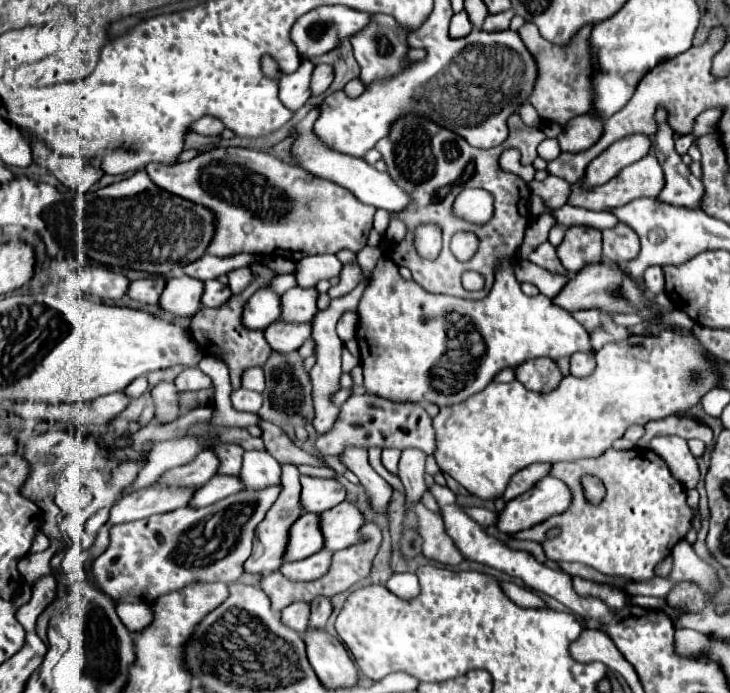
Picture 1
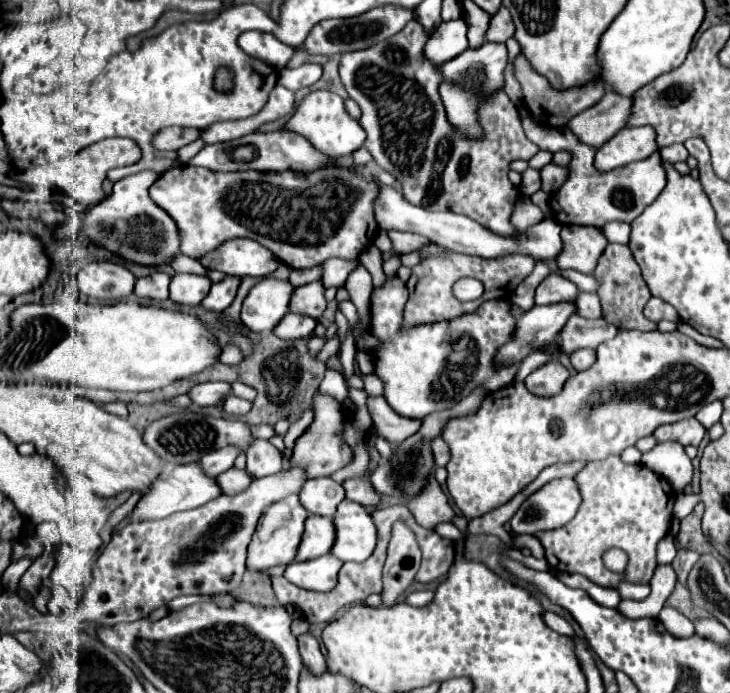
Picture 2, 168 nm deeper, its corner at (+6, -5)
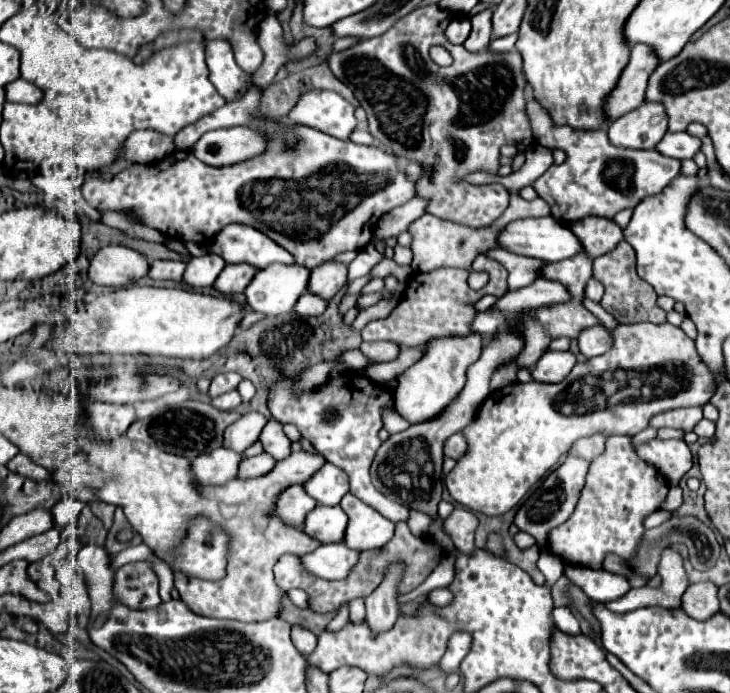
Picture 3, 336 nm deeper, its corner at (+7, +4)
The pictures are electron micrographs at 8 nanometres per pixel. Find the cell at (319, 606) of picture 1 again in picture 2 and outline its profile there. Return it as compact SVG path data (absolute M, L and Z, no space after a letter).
M306 633L306 635L300 635L298 637L298 645L300 645L300 657L302 657L302 663L306 665L306 669L312 673L312 675L322 675L326 671L326 659L324 655L320 653L320 645L318 641Z

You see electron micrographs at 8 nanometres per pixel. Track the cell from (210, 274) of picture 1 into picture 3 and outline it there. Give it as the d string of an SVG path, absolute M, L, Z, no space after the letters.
M243 224L225 226L207 250L221 256L229 264L247 262L257 270L263 270L275 262L293 264L293 256L287 250L277 246L265 234L259 234L259 230Z

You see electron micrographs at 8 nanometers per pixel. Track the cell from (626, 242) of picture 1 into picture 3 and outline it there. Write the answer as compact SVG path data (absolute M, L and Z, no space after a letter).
M619 242L615 250L599 256L593 260L593 276L605 286L605 294L601 298L601 306L619 322L619 324L635 324L635 322L665 322L665 310L661 310L655 300L655 290L637 276L635 272L635 250L629 242Z

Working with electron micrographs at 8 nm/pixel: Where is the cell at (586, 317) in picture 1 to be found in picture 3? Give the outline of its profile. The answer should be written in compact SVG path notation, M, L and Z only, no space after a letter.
M591 278L591 280L587 282L585 296L587 296L587 298L591 298L593 302L599 302L599 300L601 300L601 296L603 296L603 286L601 286L601 282L597 282L595 278Z

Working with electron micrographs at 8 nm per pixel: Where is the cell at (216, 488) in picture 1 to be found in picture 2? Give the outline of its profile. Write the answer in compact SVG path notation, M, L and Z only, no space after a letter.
M228 469L224 475L218 475L218 479L220 479L222 491L230 493L230 495L246 491L250 487L250 483L254 481L254 477L244 469Z

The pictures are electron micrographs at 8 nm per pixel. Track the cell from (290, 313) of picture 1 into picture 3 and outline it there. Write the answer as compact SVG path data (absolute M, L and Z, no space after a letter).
M325 262L311 270L309 292L321 296L323 300L331 300L343 286L347 284L347 266L339 262Z

